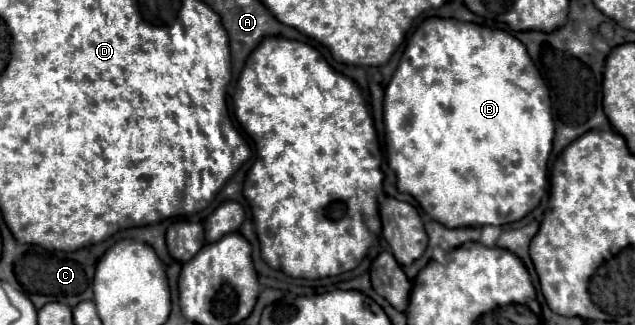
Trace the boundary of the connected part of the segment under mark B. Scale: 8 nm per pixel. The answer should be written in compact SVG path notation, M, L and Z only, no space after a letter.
M427 18L423 20L417 30L413 32L407 50L403 52L401 64L397 66L383 100L383 116L385 116L385 144L387 144L387 158L389 166L397 176L397 188L401 192L409 192L419 206L439 224L447 228L459 228L459 226L503 226L515 220L521 220L525 214L529 214L547 192L548 185L548 160L551 154L551 144L555 133L554 118L551 112L551 100L549 90L545 88L545 82L541 80L541 74L537 72L537 66L529 58L525 46L509 36L503 30L485 28L473 22L461 22L455 18Z

